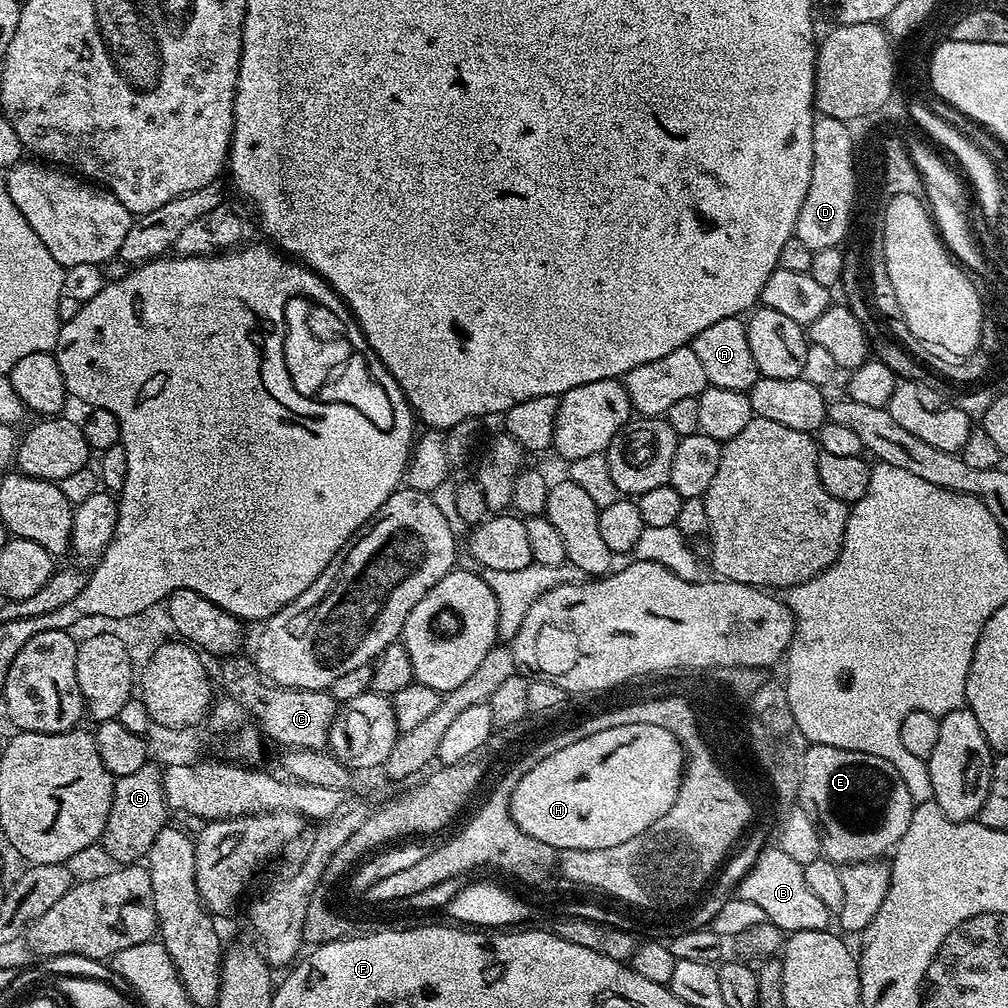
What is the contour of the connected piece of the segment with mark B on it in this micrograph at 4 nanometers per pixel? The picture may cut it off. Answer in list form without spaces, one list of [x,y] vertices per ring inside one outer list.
[[[778,846],[760,849],[758,858],[750,866],[748,873],[740,879],[738,896],[746,902],[756,903],[762,909],[765,920],[769,920],[786,934],[806,930],[823,932],[829,927],[829,910],[811,892],[810,885],[806,883],[804,865],[791,860]]]

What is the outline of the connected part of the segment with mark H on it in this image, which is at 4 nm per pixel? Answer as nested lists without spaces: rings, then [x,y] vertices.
[[[657,724],[610,726],[610,730],[598,730],[598,734],[590,734],[586,738],[582,738],[578,742],[574,742],[554,754],[550,754],[550,758],[546,758],[534,765],[519,780],[516,788],[512,791],[512,799],[510,801],[512,819],[515,820],[517,826],[523,832],[530,834],[538,842],[546,842],[557,850],[567,850],[569,848],[574,850],[602,850],[610,846],[618,846],[618,842],[626,842],[626,838],[634,838],[634,834],[642,834],[642,830],[646,830],[651,824],[658,822],[658,818],[662,818],[662,814],[666,814],[666,810],[670,810],[670,806],[674,806],[685,771],[686,757],[684,749],[680,741],[676,739],[676,735],[670,730],[666,730]]]

